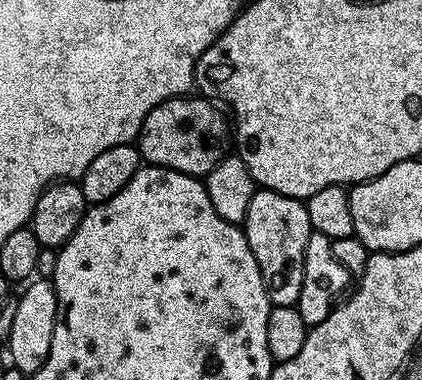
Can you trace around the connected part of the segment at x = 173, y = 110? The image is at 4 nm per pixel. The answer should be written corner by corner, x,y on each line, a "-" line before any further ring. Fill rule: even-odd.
175,96
155,106
144,118
144,126
138,131
136,147
143,161
155,168
171,168
189,176
204,178
227,155
228,124
218,124
223,116
206,98

